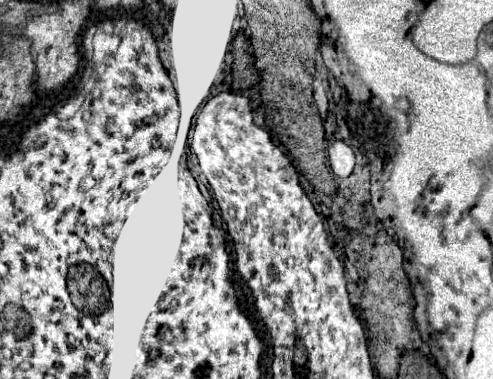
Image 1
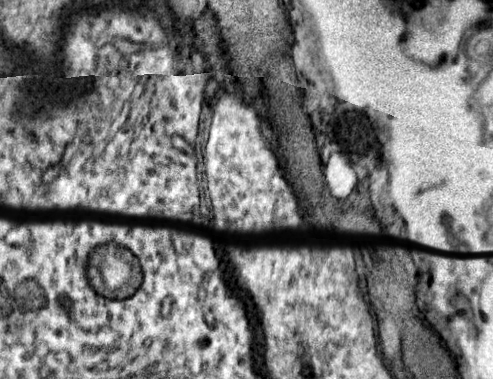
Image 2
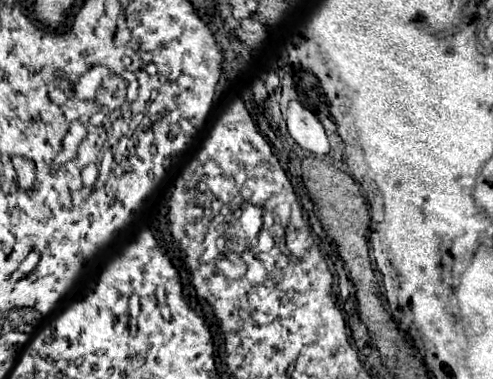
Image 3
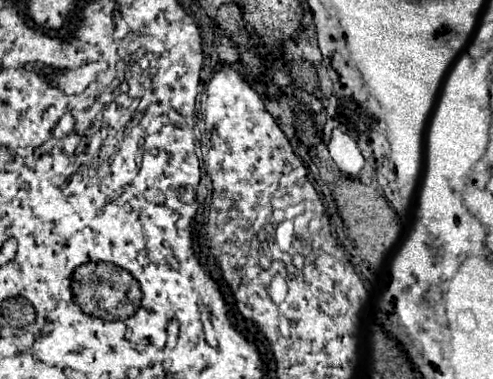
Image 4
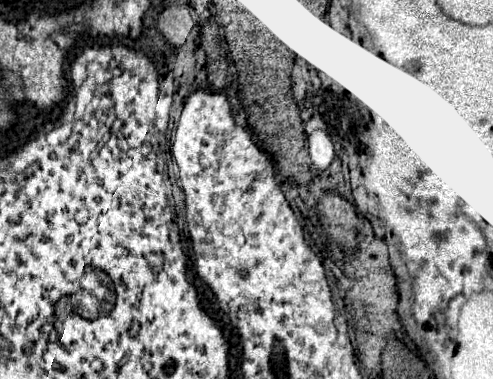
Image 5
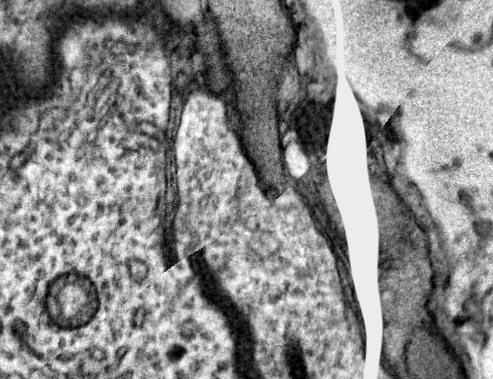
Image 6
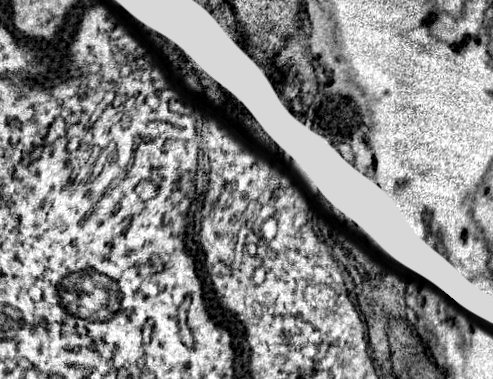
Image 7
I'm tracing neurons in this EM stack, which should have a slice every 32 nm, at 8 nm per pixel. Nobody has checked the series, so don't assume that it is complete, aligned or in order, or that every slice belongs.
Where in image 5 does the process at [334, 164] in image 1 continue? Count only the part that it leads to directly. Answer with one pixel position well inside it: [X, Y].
[321, 152]

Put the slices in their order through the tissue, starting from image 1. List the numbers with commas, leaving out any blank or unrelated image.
1, 5, 6, 2, 7, 4, 3

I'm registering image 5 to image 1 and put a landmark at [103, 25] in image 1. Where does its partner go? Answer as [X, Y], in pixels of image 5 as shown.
[97, 58]

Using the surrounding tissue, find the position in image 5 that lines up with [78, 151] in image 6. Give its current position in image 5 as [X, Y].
[79, 169]

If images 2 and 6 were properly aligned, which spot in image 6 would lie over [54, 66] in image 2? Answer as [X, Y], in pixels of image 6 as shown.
[44, 65]

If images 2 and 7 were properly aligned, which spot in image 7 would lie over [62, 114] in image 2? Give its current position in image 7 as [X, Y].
[44, 100]

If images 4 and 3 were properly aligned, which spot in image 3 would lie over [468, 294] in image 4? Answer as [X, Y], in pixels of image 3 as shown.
[477, 294]

